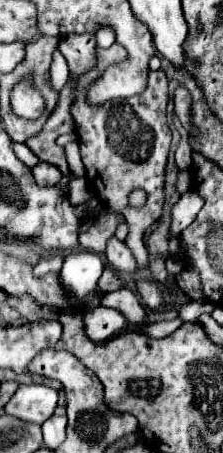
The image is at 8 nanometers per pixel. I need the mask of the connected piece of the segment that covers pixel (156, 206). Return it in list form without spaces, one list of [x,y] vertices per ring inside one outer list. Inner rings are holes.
[[[117,42],[110,49],[98,49],[98,65],[90,73],[86,73],[76,91],[76,101],[72,103],[72,117],[76,121],[76,135],[80,143],[82,163],[86,167],[86,177],[90,181],[92,191],[98,199],[126,217],[128,223],[128,237],[126,245],[134,253],[138,265],[146,265],[146,251],[144,251],[144,235],[146,231],[160,219],[162,205],[164,205],[164,181],[166,181],[166,163],[170,153],[170,127],[166,121],[166,107],[168,107],[168,83],[164,71],[148,73],[148,85],[144,93],[128,97],[128,99],[112,99],[100,105],[92,105],[86,101],[88,85],[98,79],[104,69],[112,63],[124,61],[126,49]],[[134,189],[144,189],[148,195],[146,205],[136,211],[128,205],[128,193]]]

